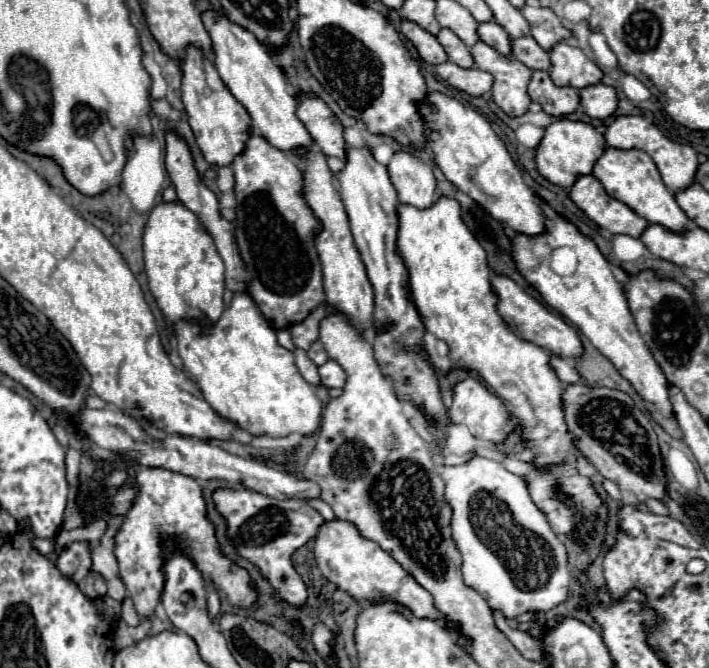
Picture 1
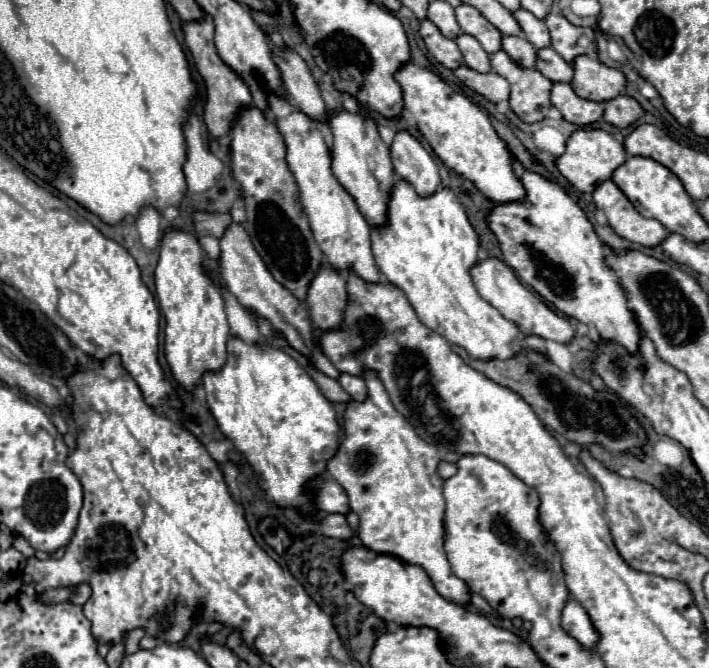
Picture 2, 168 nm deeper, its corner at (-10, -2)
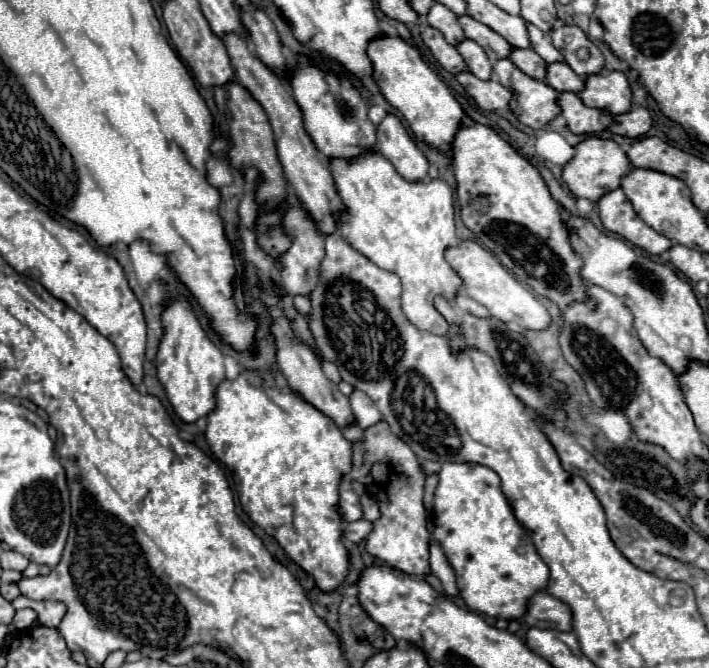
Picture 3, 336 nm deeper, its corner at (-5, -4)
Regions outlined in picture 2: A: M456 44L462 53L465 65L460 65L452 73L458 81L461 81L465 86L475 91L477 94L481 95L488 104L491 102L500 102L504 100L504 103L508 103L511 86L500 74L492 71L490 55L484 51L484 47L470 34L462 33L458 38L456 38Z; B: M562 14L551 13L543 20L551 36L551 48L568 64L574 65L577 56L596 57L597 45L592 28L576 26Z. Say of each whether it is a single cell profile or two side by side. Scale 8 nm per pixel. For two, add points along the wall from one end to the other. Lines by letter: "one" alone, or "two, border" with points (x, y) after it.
A: two, border (464, 65), (468, 65), (481, 72), (491, 71)
B: one

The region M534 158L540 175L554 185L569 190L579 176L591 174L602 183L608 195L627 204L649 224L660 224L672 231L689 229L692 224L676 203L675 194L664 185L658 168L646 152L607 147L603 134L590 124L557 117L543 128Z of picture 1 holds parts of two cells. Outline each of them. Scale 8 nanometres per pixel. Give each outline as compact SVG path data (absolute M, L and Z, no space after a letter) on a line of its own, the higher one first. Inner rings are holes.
M557 117L554 122L543 128L543 136L536 148L535 163L538 172L547 181L564 189L571 189L579 176L591 174L596 160L606 147L605 138L594 126L584 122Z
M606 146L596 160L591 175L602 183L608 195L627 204L649 224L660 224L672 231L689 229L692 224L684 210L676 203L675 194L664 185L652 158L642 150Z

